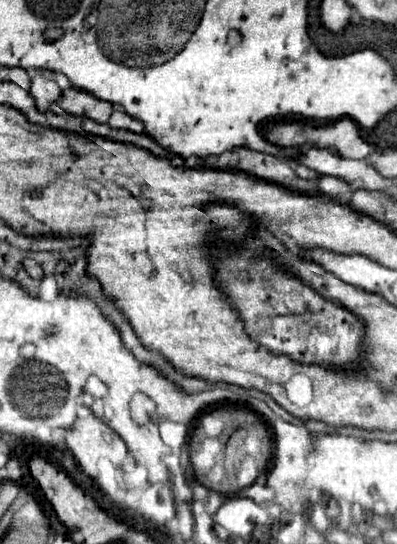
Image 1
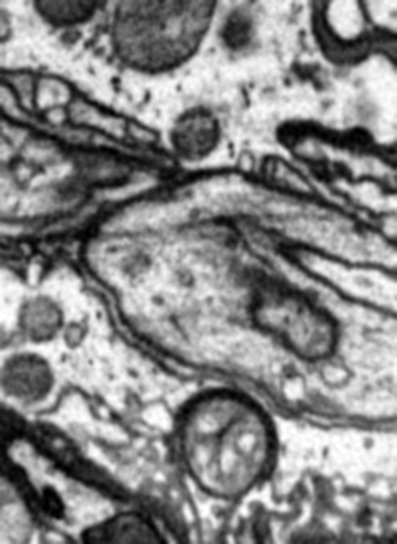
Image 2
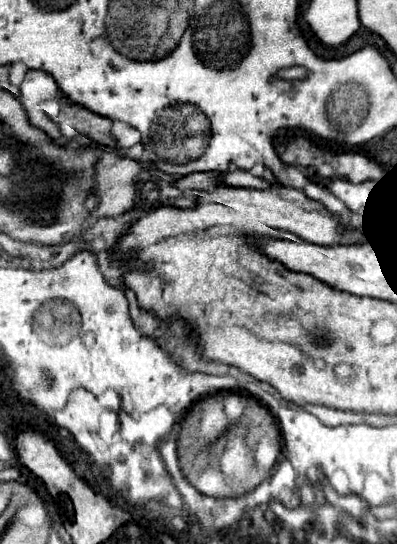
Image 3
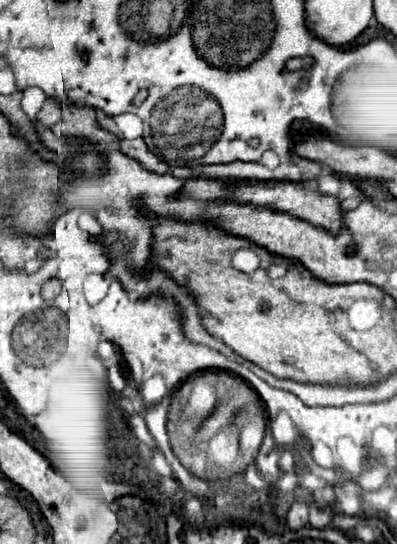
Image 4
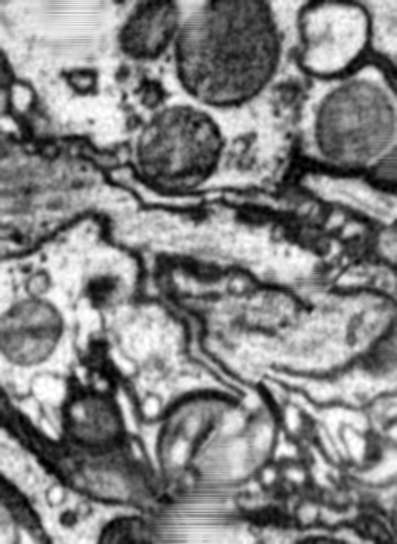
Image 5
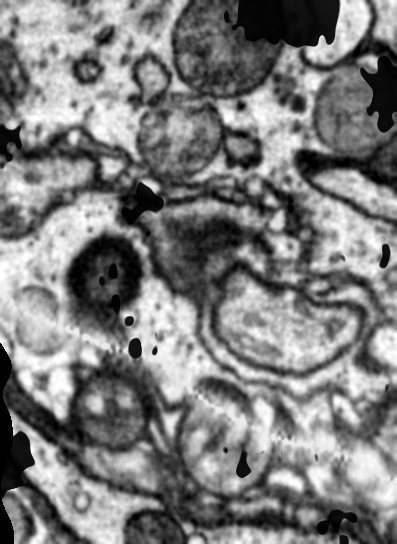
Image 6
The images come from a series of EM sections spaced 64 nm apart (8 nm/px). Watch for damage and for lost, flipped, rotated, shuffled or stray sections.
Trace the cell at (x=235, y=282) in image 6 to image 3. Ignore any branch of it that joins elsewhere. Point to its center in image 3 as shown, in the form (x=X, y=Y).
(x=323, y=345)

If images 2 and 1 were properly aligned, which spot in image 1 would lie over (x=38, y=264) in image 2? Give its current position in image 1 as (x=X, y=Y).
(x=52, y=272)

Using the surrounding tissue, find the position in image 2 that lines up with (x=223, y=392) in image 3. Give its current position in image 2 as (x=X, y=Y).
(x=221, y=389)

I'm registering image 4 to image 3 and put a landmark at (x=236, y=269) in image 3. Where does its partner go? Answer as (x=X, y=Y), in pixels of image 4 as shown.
(x=222, y=247)

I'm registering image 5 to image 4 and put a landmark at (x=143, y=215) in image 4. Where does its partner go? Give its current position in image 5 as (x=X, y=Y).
(x=136, y=240)

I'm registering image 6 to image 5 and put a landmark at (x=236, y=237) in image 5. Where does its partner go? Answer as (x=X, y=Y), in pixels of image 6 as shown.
(x=237, y=224)

